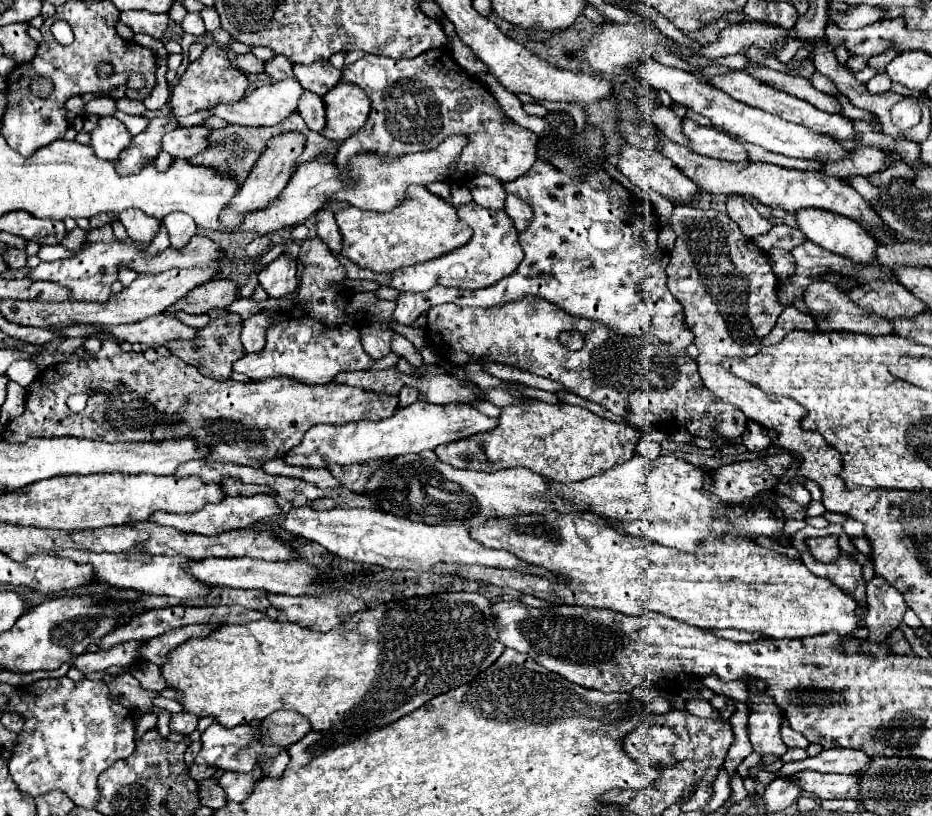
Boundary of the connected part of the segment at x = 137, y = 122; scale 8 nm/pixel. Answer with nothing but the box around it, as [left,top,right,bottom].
[113,111,149,136]

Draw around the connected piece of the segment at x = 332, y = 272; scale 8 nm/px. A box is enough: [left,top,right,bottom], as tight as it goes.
[233,238,399,384]

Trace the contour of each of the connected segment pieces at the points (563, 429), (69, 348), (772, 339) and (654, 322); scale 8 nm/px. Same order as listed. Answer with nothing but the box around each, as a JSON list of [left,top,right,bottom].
[[435,400,639,484],[59,338,85,356],[761,306,817,346],[393,160,693,350]]

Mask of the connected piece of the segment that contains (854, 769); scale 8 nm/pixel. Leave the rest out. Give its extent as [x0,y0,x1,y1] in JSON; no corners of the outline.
[779,748,869,776]

